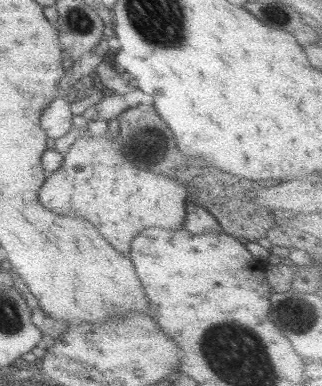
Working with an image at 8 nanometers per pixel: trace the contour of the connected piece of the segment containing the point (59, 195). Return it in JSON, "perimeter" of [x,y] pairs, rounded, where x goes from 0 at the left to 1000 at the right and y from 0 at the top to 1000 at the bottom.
{"perimeter":[[[339,342],[317,352],[267,350],[224,373],[193,425],[140,461],[118,523],[193,560],[255,560],[273,570],[317,617],[373,658],[398,658],[404,627],[441,596],[472,588],[559,593],[575,573],[581,508],[606,479],[606,456],[578,472],[528,464],[506,448],[466,451],[410,435],[373,399],[366,373],[354,373]]]}

